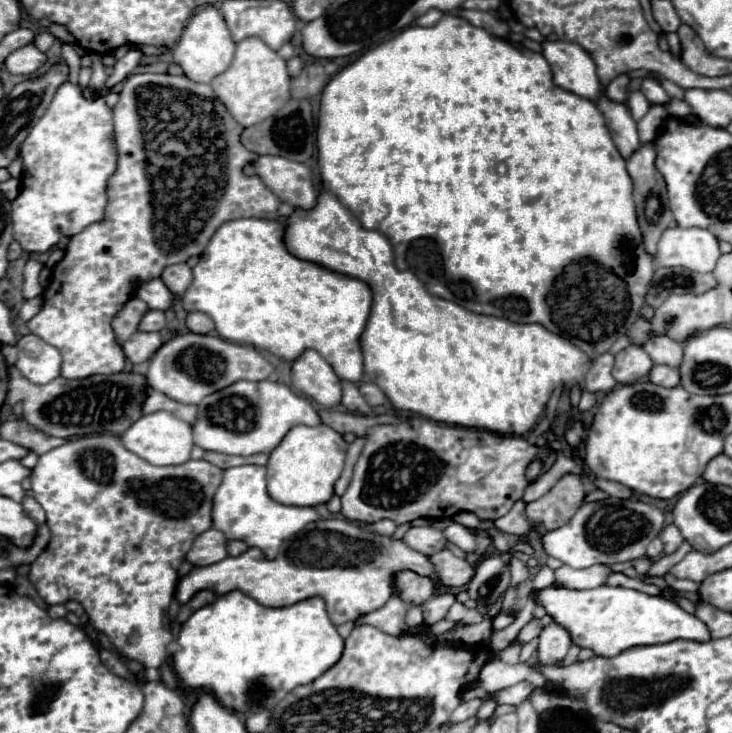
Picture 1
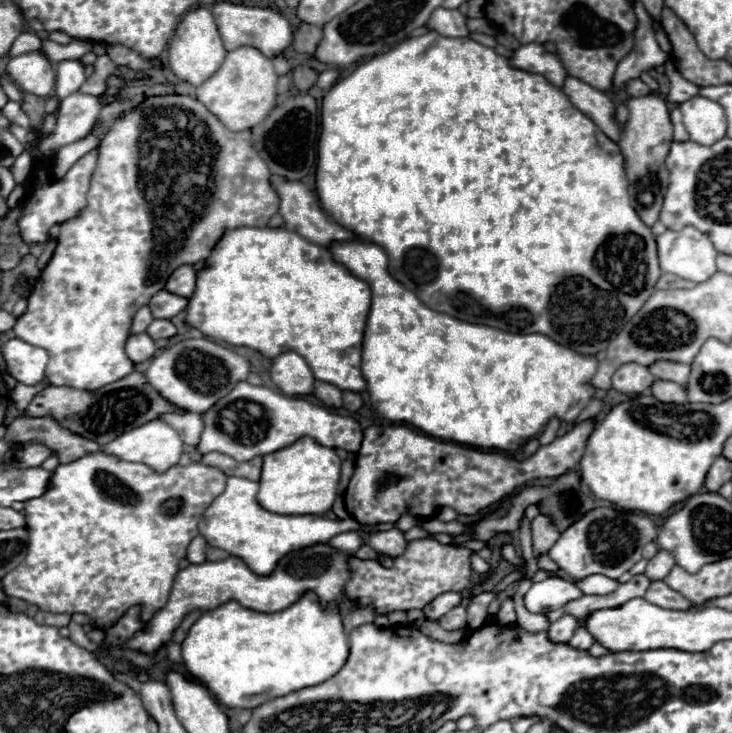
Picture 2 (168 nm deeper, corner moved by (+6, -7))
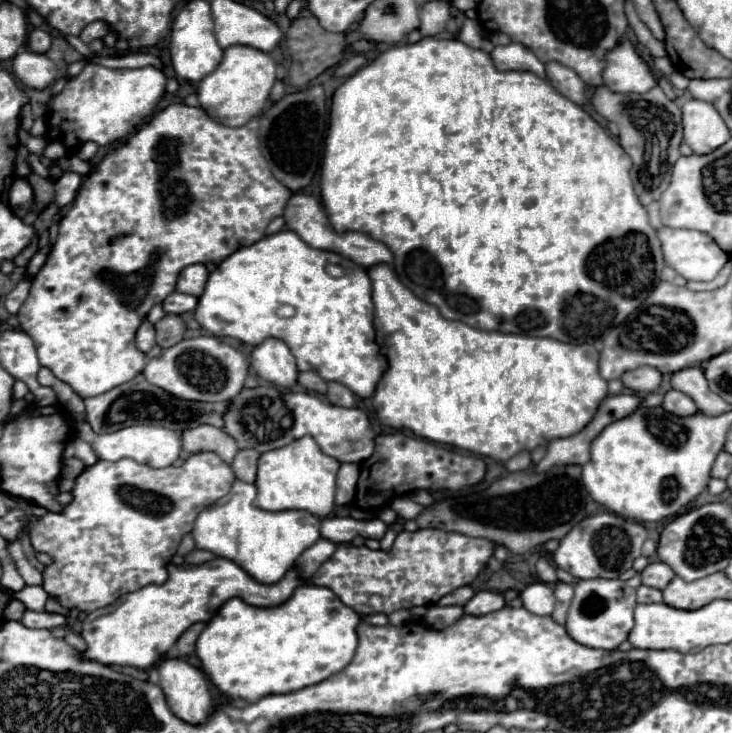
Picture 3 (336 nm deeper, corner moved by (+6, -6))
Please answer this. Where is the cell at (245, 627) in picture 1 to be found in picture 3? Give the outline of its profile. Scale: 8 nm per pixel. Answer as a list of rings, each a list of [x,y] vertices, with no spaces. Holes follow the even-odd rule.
[[[303,583],[285,603],[275,607],[253,607],[243,599],[229,599],[207,623],[205,631],[197,639],[195,653],[203,663],[205,675],[211,679],[213,685],[217,685],[221,693],[255,703],[265,695],[291,693],[321,683],[337,671],[345,669],[357,649],[359,621],[361,615],[341,603],[341,599],[333,591],[313,583]]]

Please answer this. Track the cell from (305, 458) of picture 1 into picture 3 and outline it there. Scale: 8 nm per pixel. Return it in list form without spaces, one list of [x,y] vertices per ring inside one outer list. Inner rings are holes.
[[[313,437],[297,439],[277,451],[267,451],[257,465],[257,499],[255,505],[265,511],[303,509],[317,517],[327,517],[335,507],[335,477],[341,463],[325,455]]]

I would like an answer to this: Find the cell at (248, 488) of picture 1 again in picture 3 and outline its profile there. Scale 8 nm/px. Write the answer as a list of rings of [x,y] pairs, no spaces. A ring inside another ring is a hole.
[[[235,481],[225,497],[199,513],[191,535],[197,549],[225,557],[237,563],[255,581],[273,585],[281,581],[295,559],[319,539],[319,519],[307,511],[263,511],[255,507],[255,495],[255,485]]]

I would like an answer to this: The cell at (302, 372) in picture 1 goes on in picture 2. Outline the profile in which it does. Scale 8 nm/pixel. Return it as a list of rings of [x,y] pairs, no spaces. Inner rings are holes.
[[[285,352],[271,362],[271,380],[287,396],[313,394],[315,376],[305,358],[297,352]]]

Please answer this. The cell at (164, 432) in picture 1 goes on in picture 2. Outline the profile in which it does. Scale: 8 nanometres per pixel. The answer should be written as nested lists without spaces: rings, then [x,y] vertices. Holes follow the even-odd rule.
[[[155,418],[105,444],[103,452],[127,462],[147,464],[161,474],[179,462],[183,442],[169,424],[165,424],[161,418]]]

